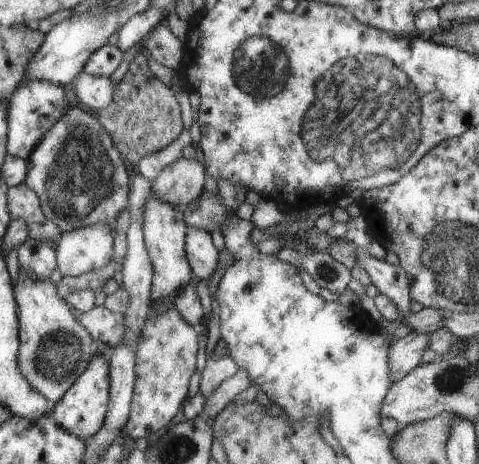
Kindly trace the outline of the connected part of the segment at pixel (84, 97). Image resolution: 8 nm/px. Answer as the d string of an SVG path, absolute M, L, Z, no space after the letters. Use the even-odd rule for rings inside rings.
M82 72L72 82L72 88L82 108L99 111L113 101L117 84L110 76L92 76Z

